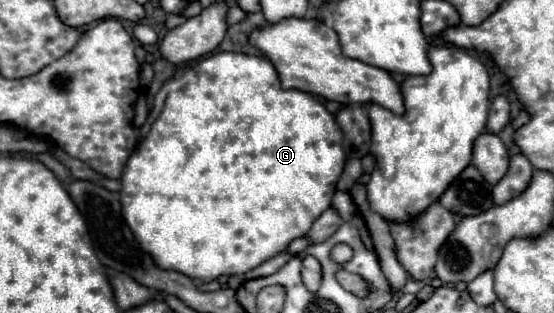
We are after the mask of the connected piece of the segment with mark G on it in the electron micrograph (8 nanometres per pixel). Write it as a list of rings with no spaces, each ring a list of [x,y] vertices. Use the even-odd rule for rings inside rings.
[[[218,52],[206,58],[200,58],[194,66],[186,68],[178,76],[170,78],[164,86],[167,90],[162,114],[152,124],[148,136],[137,145],[132,156],[128,158],[120,178],[120,204],[122,216],[130,226],[140,248],[148,252],[154,262],[164,270],[182,272],[190,278],[210,282],[218,276],[246,274],[268,258],[284,252],[294,238],[304,236],[314,220],[332,204],[336,192],[336,182],[344,170],[344,150],[342,150],[342,130],[336,124],[336,118],[324,108],[324,104],[302,90],[284,90],[280,86],[278,74],[270,60],[262,56],[248,56],[236,52]]]

